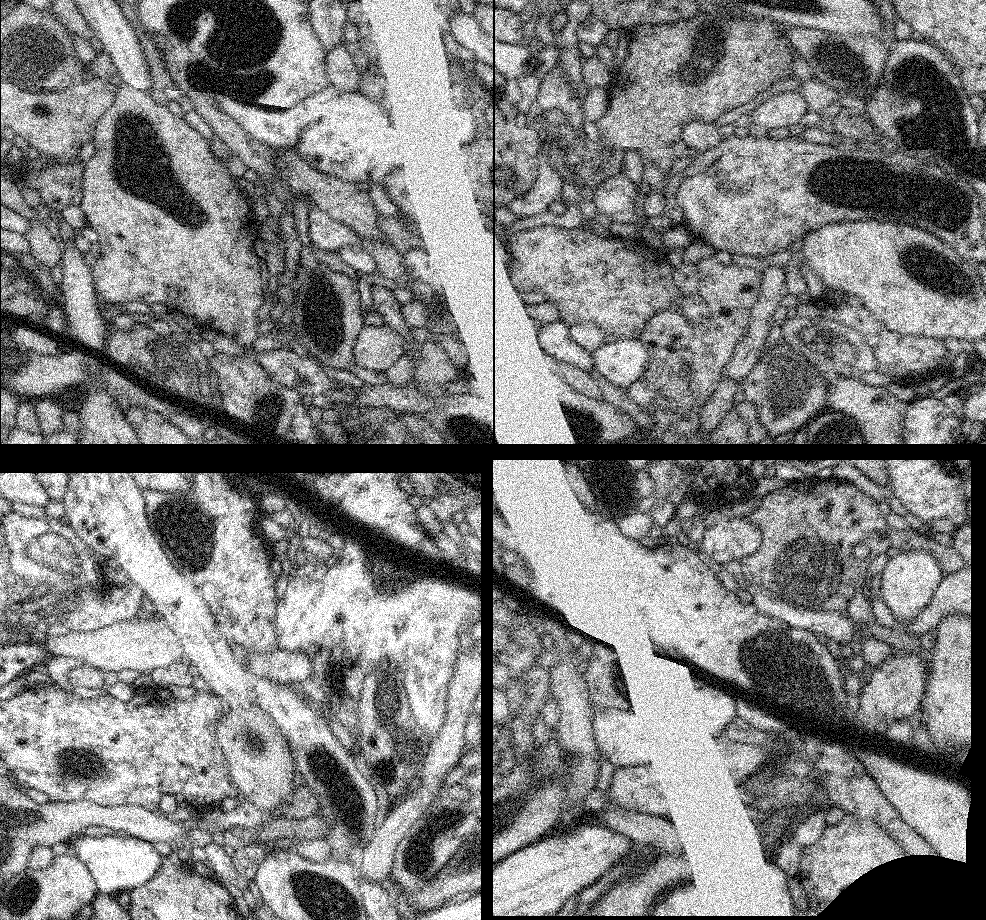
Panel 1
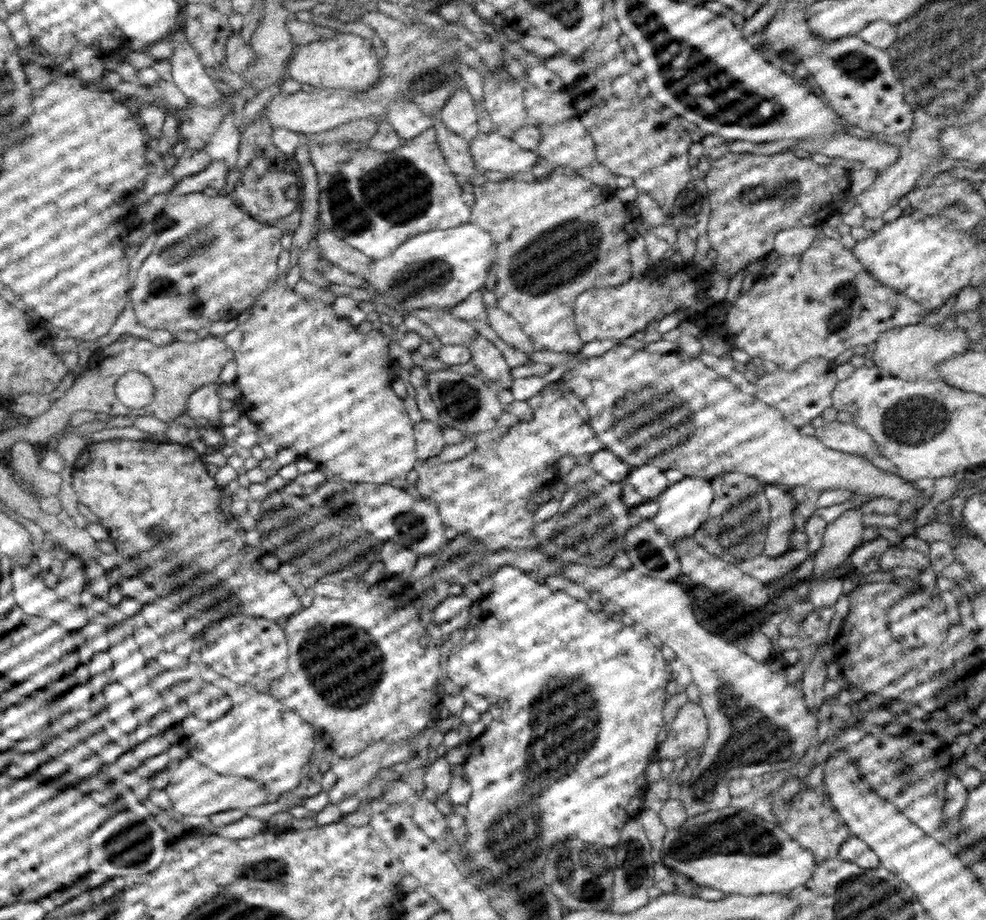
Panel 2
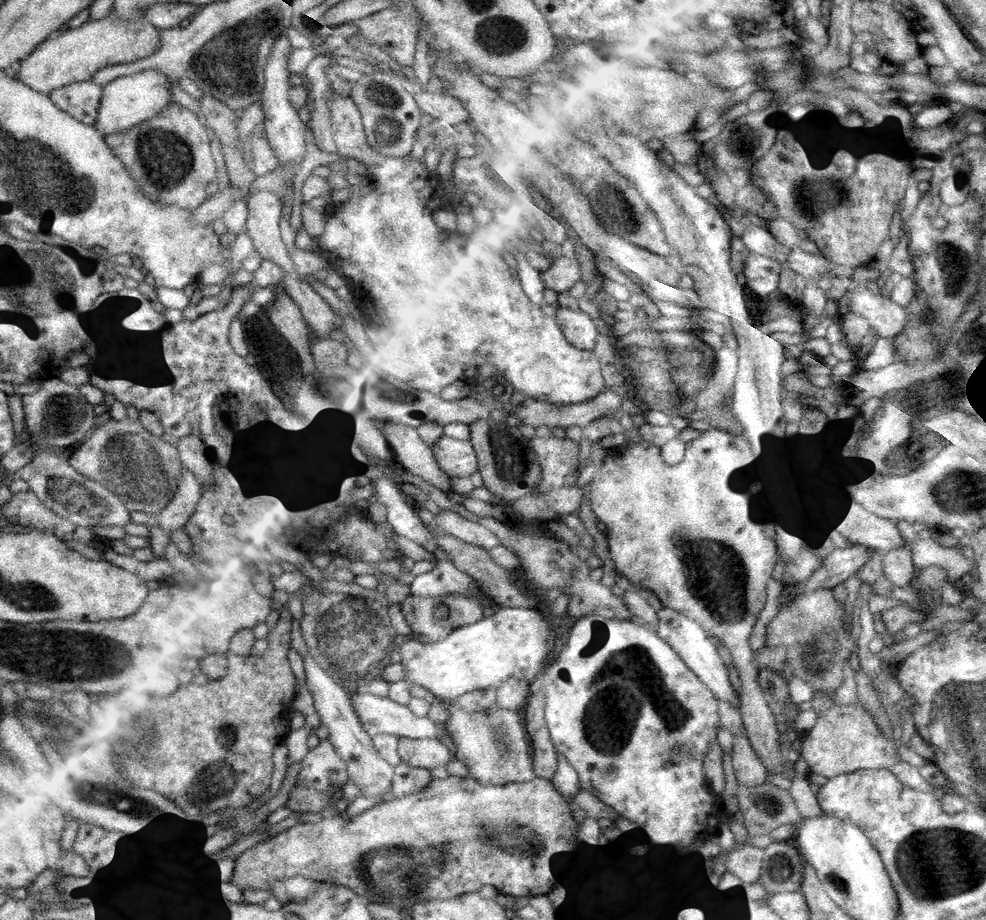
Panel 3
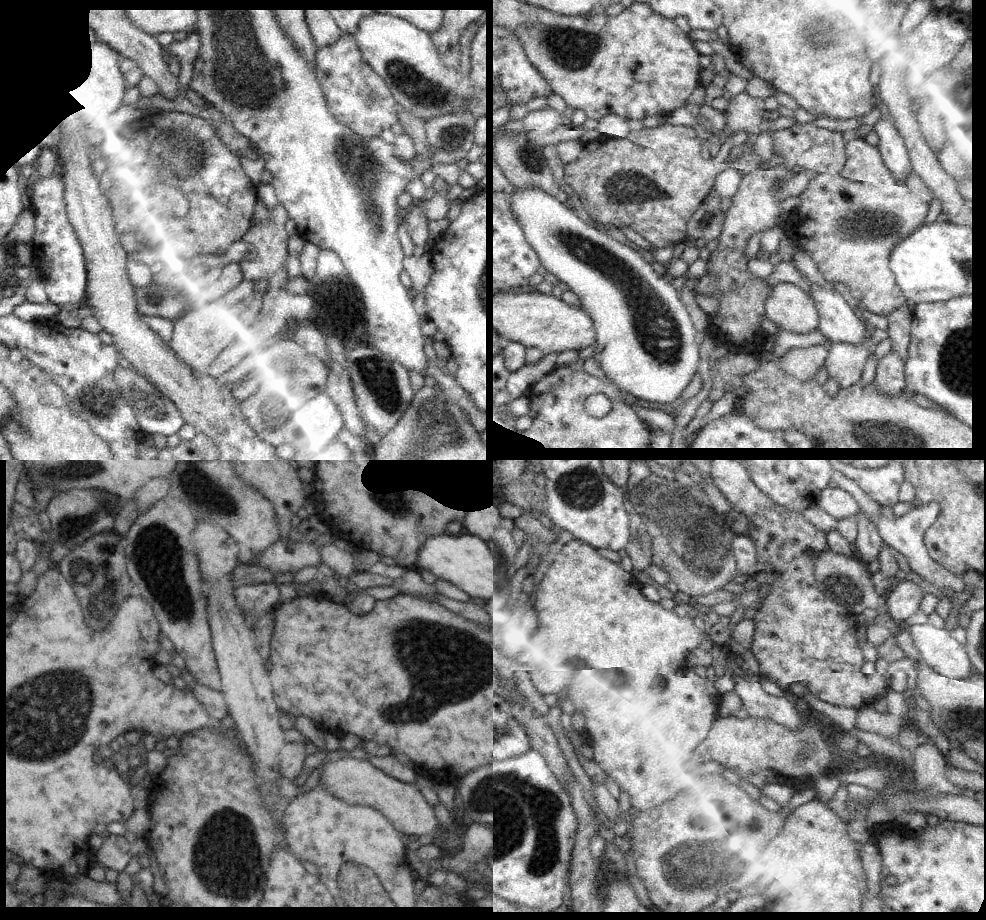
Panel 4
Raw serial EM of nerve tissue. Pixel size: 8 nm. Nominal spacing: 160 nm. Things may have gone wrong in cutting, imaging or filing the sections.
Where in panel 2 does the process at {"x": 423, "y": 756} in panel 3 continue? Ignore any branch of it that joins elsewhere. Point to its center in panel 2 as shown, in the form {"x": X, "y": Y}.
{"x": 568, "y": 144}

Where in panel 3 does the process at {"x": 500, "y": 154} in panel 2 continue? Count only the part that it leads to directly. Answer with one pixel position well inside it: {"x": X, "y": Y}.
{"x": 378, "y": 715}

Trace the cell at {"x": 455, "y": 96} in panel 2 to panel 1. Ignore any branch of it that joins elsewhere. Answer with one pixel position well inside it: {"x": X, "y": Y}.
{"x": 327, "y": 14}

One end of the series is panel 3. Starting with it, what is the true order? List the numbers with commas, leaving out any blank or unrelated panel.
3, 1, 4, 2

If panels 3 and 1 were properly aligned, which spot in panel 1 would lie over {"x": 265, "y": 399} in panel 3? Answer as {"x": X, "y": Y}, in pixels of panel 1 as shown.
{"x": 640, "y": 421}

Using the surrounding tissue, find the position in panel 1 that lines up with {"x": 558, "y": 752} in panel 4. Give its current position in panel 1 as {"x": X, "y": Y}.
{"x": 239, "y": 134}

